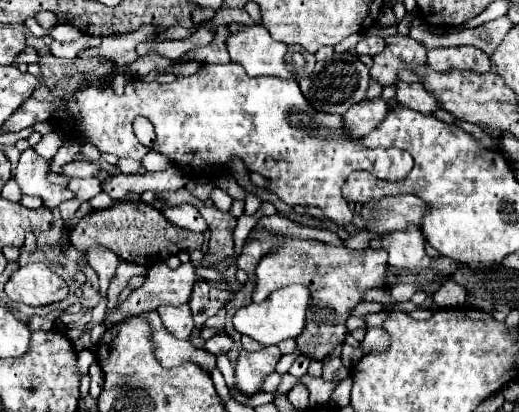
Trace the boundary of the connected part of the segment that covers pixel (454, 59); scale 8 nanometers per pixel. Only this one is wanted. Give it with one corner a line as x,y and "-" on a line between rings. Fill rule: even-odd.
471,45
433,47
427,53
427,65
431,65
435,71
449,71
451,67
457,67
457,69
473,69
485,73
491,69
487,53

